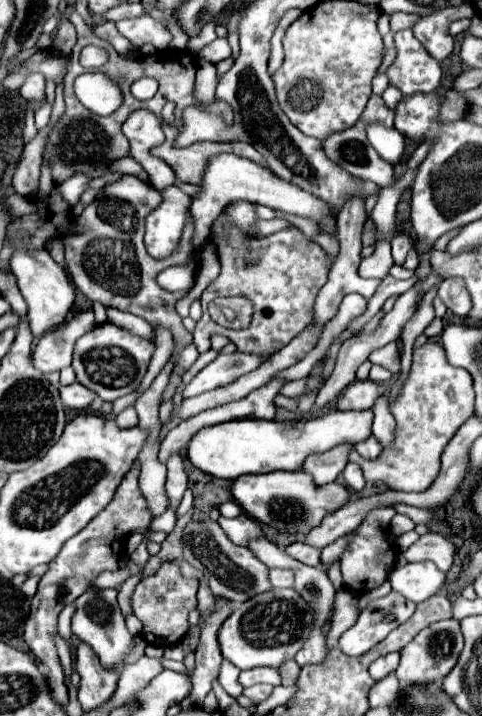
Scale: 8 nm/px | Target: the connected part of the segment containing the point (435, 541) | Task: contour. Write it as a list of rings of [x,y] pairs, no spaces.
[[[435,532],[421,536],[409,550],[403,552],[407,562],[431,560],[443,572],[447,572],[451,568],[453,554],[455,554],[455,546],[447,538],[443,538],[441,534],[435,534]]]

